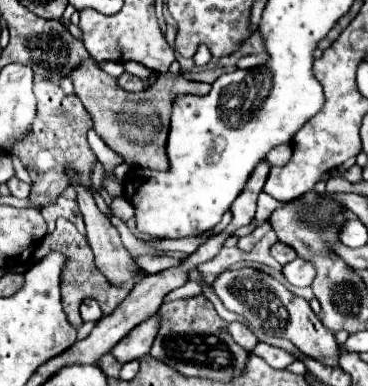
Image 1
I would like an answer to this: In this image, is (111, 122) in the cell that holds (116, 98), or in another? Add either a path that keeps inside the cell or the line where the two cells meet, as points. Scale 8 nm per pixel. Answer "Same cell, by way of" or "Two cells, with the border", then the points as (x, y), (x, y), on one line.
Same cell, by way of (106, 114)

